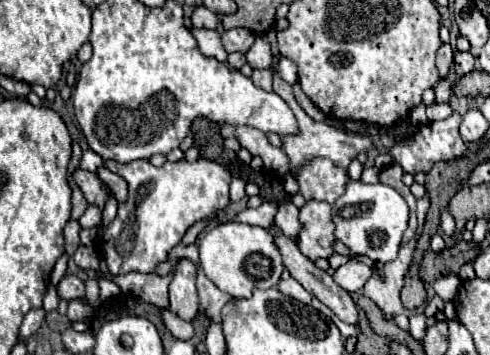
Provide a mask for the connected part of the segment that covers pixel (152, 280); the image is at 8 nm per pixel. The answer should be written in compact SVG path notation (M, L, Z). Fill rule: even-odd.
M99 256L100 271L103 277L113 280L123 294L131 294L143 302L155 304L157 308L163 310L163 306L169 306L169 294L167 294L167 286L169 286L169 276L161 278L155 272L153 274L139 274L139 272L131 272L125 276L111 276L105 264L105 258Z

